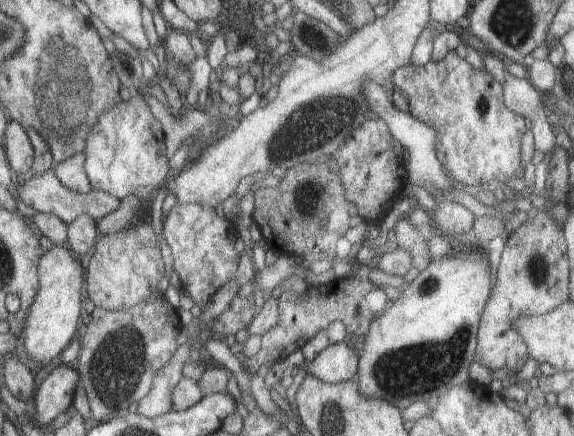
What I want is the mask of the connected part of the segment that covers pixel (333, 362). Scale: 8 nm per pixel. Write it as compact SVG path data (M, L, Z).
M340 342L328 346L312 362L308 362L308 372L324 382L340 384L356 380L358 364L360 352L356 352L356 348L352 348L348 342Z

